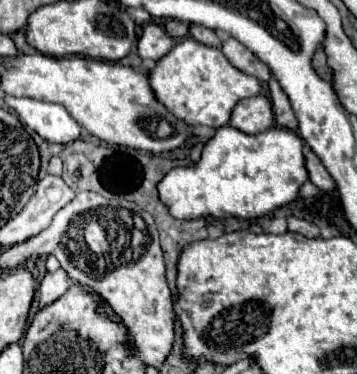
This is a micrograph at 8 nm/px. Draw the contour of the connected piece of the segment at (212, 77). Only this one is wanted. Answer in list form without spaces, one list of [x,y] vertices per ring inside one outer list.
[[[185,38],[175,44],[171,52],[157,62],[149,76],[157,100],[161,100],[169,112],[191,126],[203,124],[221,128],[229,122],[231,110],[239,100],[261,94],[261,82],[255,76],[249,76],[231,66],[219,48],[205,46],[193,38]]]

